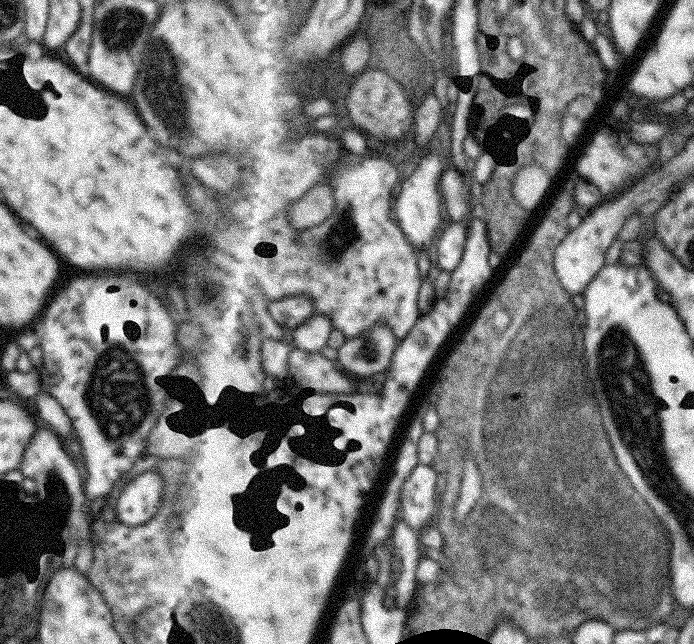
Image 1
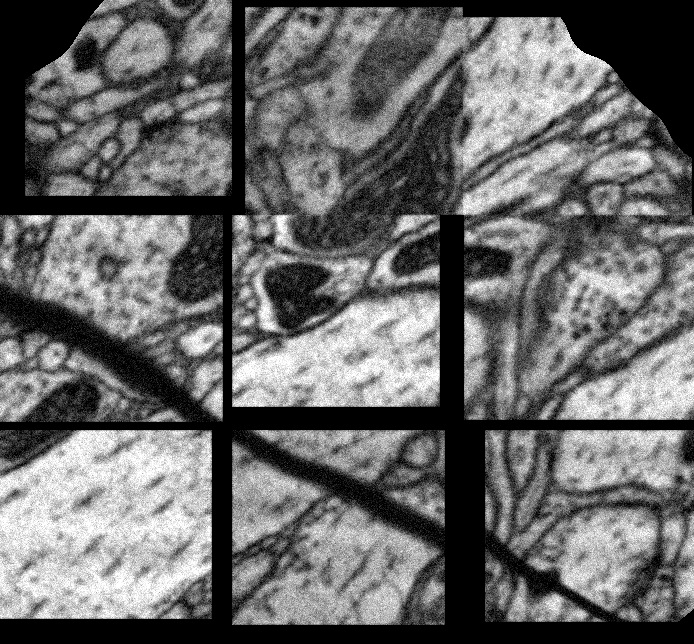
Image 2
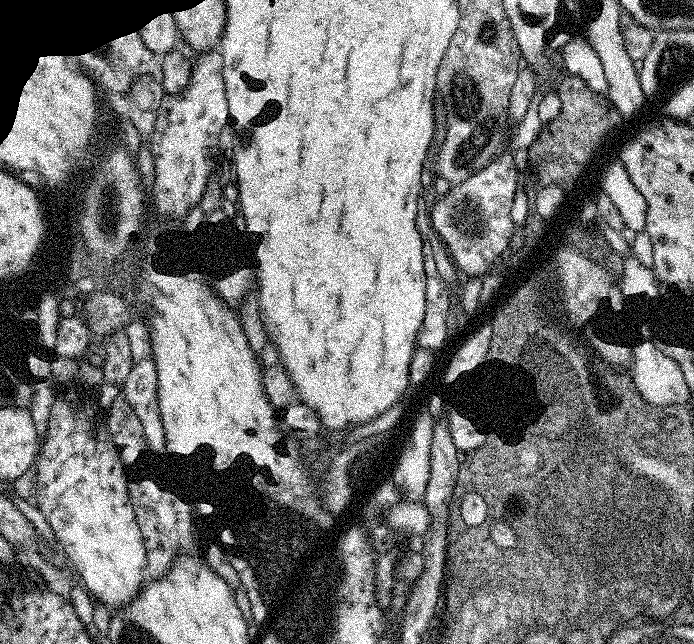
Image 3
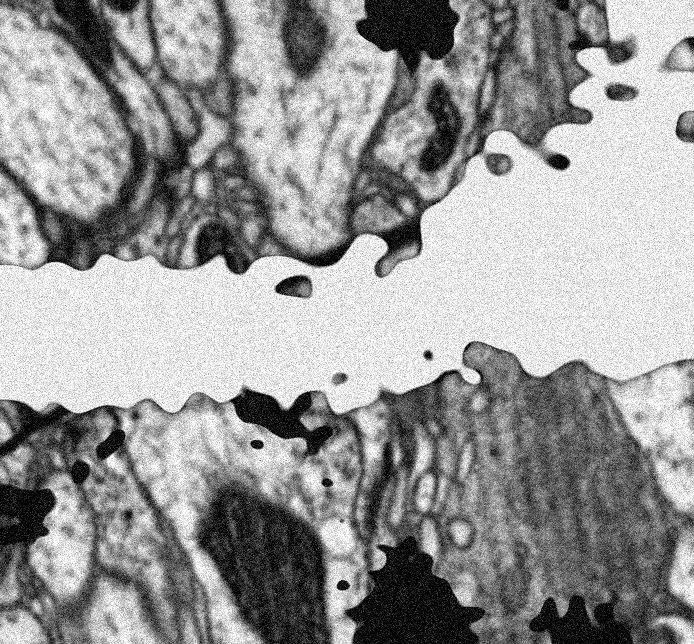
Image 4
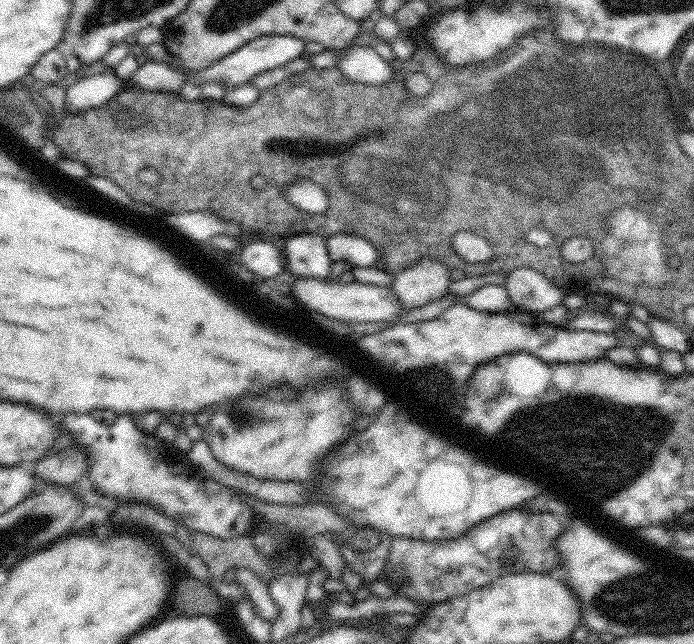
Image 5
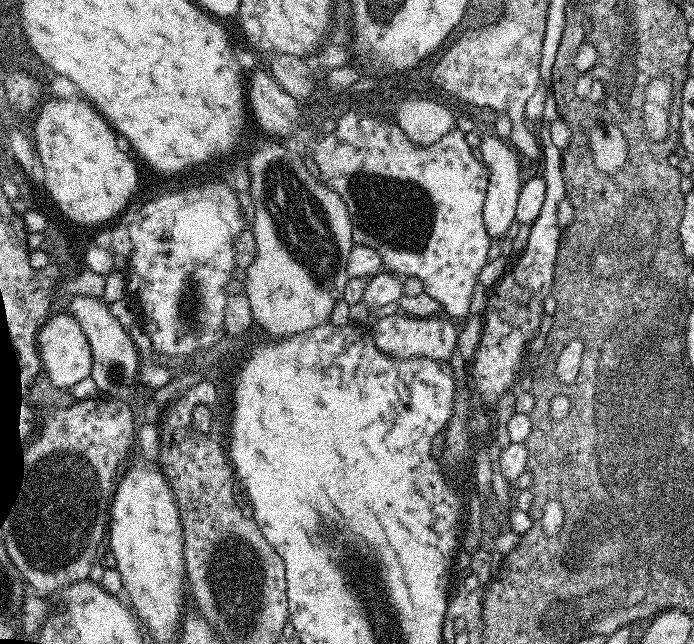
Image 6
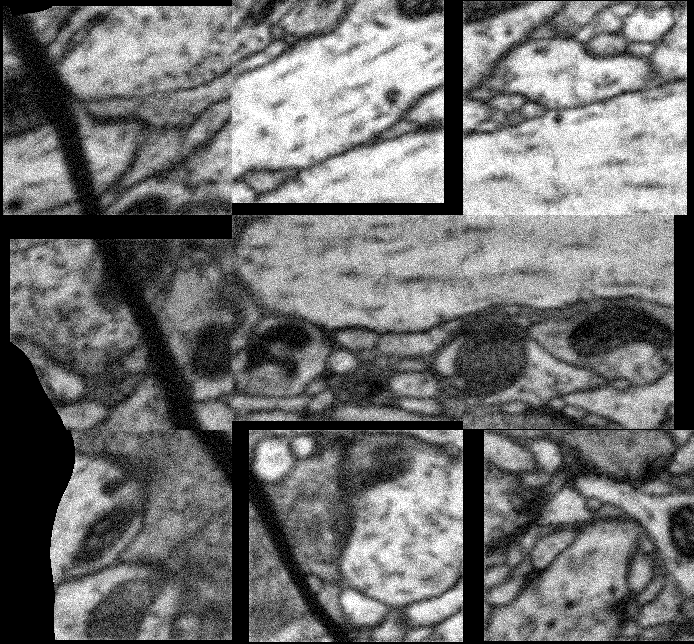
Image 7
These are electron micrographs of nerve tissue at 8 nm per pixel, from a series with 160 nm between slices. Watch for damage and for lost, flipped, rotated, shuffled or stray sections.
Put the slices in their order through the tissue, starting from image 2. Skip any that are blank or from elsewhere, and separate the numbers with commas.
2, 7, 3, 5, 4, 6, 1

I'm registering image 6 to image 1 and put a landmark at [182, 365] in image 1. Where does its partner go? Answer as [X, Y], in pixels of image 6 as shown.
[265, 291]

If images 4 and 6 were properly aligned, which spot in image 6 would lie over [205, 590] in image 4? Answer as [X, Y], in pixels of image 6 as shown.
[277, 549]

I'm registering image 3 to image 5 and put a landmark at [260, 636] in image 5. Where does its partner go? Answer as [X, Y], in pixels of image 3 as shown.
[53, 321]

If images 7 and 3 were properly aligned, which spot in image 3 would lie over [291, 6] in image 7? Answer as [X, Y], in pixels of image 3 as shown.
[88, 340]

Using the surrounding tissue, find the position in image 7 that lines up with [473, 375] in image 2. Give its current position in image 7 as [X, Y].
[186, 275]

